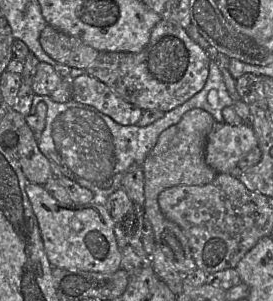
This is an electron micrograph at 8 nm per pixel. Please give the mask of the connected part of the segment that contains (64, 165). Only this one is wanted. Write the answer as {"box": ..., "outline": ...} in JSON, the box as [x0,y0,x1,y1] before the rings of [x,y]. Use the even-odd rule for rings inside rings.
{"box":[37,58,234,201],"outline":[[[211,58],[204,87],[186,102],[165,112],[162,118],[145,127],[120,125],[94,107],[74,99],[57,103],[49,96],[43,96],[43,100],[38,100],[38,103],[40,102],[47,105],[47,114],[45,128],[37,139],[39,150],[50,161],[54,176],[68,177],[90,190],[97,201],[104,201],[120,189],[124,173],[133,165],[142,166],[159,135],[168,127],[177,124],[187,111],[201,109],[211,114],[216,122],[225,123],[222,110],[234,104],[227,92],[220,68]],[[211,90],[217,92],[216,104],[210,104],[207,100]]]}

